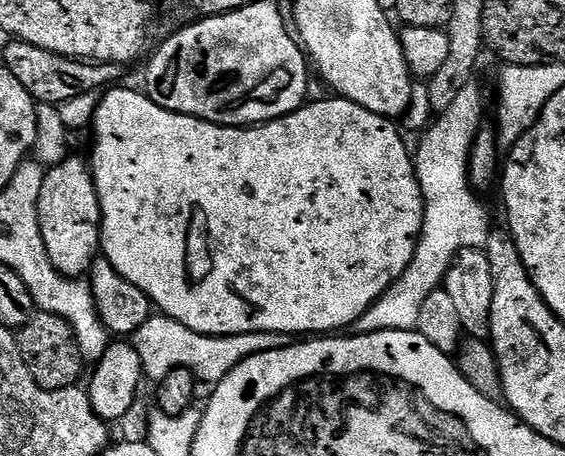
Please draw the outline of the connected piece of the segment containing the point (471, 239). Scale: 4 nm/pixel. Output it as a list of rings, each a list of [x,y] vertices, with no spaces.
[[[472,82],[461,89],[457,98],[453,98],[453,106],[422,133],[423,141],[419,149],[414,149],[415,173],[423,195],[423,233],[405,274],[355,323],[356,333],[418,329],[421,306],[425,306],[429,294],[440,291],[455,255],[466,248],[483,248],[491,236],[493,225],[487,217],[487,208],[475,197],[476,189],[467,179],[471,143],[481,131],[479,119],[483,116],[483,96],[477,84]]]

